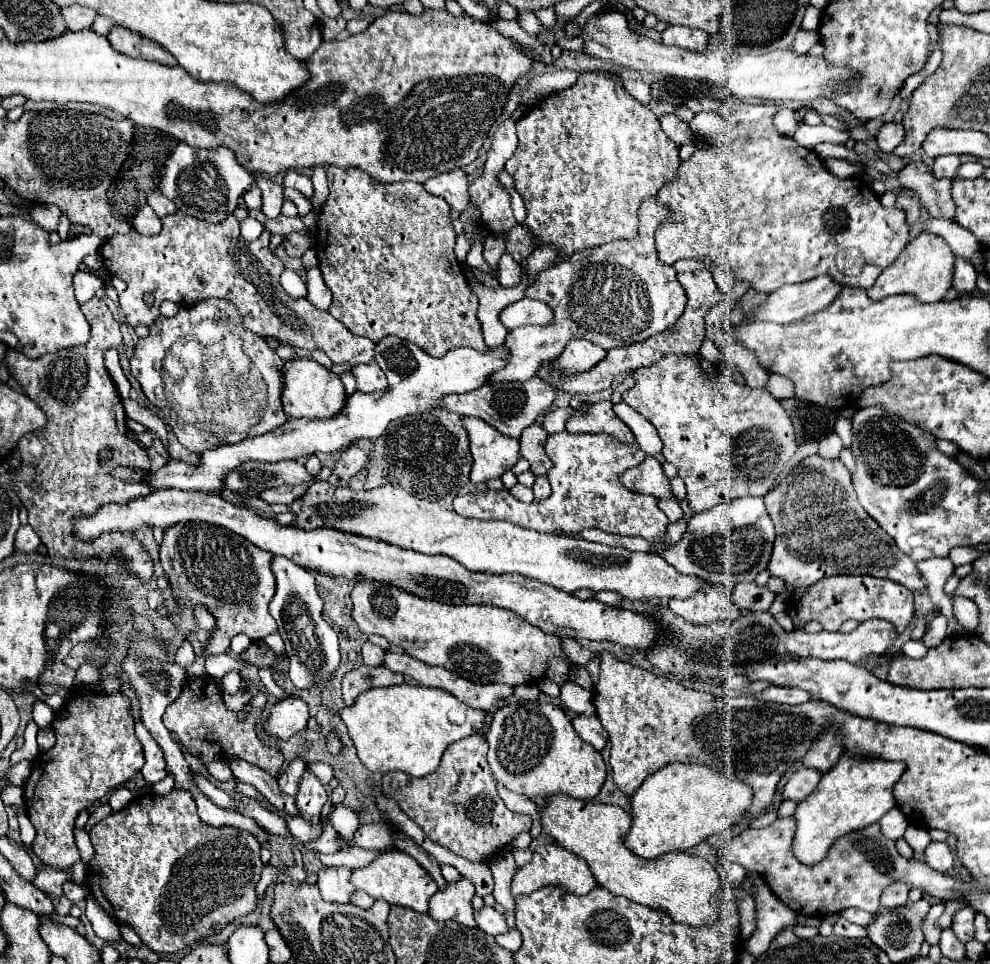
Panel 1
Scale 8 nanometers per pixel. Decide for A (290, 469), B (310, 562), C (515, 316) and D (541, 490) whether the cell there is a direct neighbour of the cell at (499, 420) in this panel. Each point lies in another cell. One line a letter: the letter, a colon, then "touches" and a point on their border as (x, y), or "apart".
A: apart
B: apart
C: apart
D: apart

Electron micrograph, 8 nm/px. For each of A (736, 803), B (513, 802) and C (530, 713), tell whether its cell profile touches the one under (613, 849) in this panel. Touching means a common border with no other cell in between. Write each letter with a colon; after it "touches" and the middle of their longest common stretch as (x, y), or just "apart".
A: touches (637, 854)
B: touches (538, 817)
C: touches (569, 796)

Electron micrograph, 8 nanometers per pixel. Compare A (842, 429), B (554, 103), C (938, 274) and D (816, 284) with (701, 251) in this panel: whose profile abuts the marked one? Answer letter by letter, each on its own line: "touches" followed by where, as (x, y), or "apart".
A: apart
B: touches (671, 181)
C: touches (888, 266)
D: touches (808, 280)

